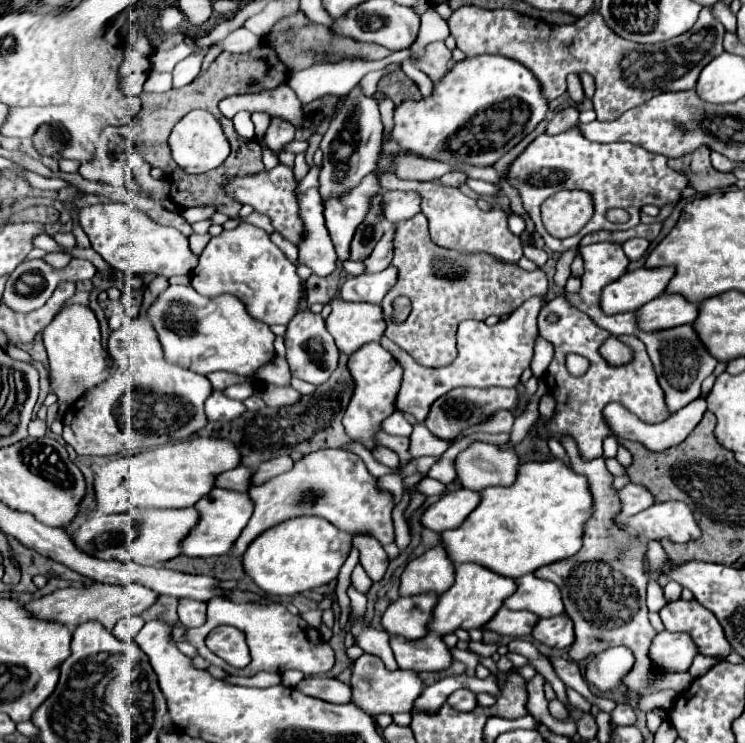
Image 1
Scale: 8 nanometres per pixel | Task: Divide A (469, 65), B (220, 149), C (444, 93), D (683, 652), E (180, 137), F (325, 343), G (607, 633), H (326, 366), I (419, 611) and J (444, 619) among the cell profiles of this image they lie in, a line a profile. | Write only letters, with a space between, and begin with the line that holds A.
A C
B E
D
F H
G
I
J

